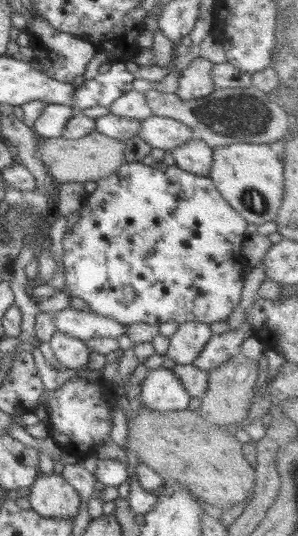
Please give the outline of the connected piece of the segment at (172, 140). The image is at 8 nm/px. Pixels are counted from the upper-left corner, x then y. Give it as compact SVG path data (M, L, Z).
M151 114L141 121L140 136L153 149L171 151L188 140L195 139L194 132L174 118Z

